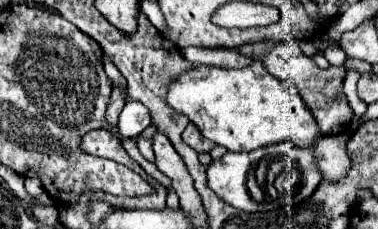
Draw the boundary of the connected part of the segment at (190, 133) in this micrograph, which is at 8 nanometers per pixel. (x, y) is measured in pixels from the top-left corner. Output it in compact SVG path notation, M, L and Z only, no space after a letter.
M188 124L188 128L184 130L182 134L184 142L188 146L192 146L196 152L210 152L216 144L212 144L212 140L206 140L198 130L196 130L196 124Z

